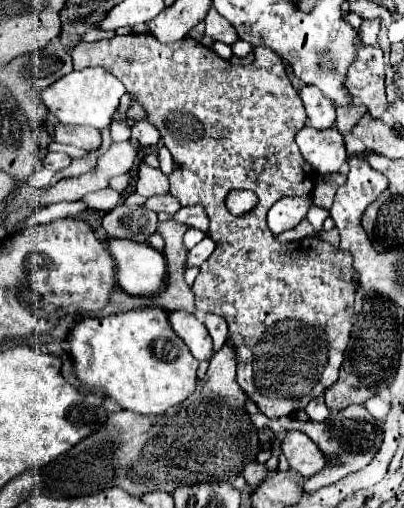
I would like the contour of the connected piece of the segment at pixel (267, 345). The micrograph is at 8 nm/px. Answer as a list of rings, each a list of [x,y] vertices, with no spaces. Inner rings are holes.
[[[143,33],[143,35],[115,35],[113,39],[107,41],[97,41],[97,43],[79,43],[73,51],[73,67],[75,69],[85,69],[85,67],[105,67],[109,73],[113,73],[125,87],[127,93],[131,93],[149,113],[149,121],[159,129],[161,139],[165,143],[165,147],[171,151],[173,159],[175,159],[175,171],[169,175],[169,183],[171,183],[171,193],[179,199],[181,207],[187,205],[201,205],[209,217],[209,231],[205,233],[209,239],[213,239],[215,243],[215,251],[211,253],[211,257],[201,265],[201,271],[193,283],[193,295],[195,295],[195,307],[201,313],[215,313],[221,315],[227,323],[229,323],[229,335],[227,335],[227,343],[235,349],[235,357],[237,357],[237,383],[241,385],[241,389],[247,393],[247,397],[251,401],[257,403],[259,411],[267,417],[283,417],[283,415],[291,415],[295,411],[301,411],[307,407],[307,403],[315,397],[323,397],[323,393],[339,379],[339,367],[343,361],[343,351],[349,343],[349,335],[351,335],[351,317],[355,313],[355,299],[357,299],[357,283],[355,283],[355,273],[353,273],[353,257],[347,251],[341,251],[337,247],[333,247],[331,243],[325,243],[321,239],[299,239],[299,241],[277,241],[277,237],[269,231],[269,227],[265,225],[265,215],[269,211],[269,207],[273,203],[277,203],[281,197],[289,197],[289,195],[311,195],[313,187],[315,187],[315,173],[313,167],[309,167],[309,163],[305,163],[305,159],[301,159],[299,147],[295,143],[295,133],[305,125],[307,115],[305,109],[301,107],[301,99],[297,95],[297,89],[291,85],[287,73],[285,73],[285,65],[279,59],[279,55],[275,51],[269,51],[269,47],[255,47],[255,61],[247,67],[241,65],[233,65],[225,59],[221,59],[219,55],[215,55],[209,47],[201,45],[199,41],[187,37],[181,43],[171,43],[169,47],[161,47],[161,43],[157,43],[153,39],[153,35]],[[233,189],[251,189],[257,197],[259,203],[255,205],[255,209],[251,209],[249,213],[243,215],[233,215],[231,211],[227,211],[225,199]]]

